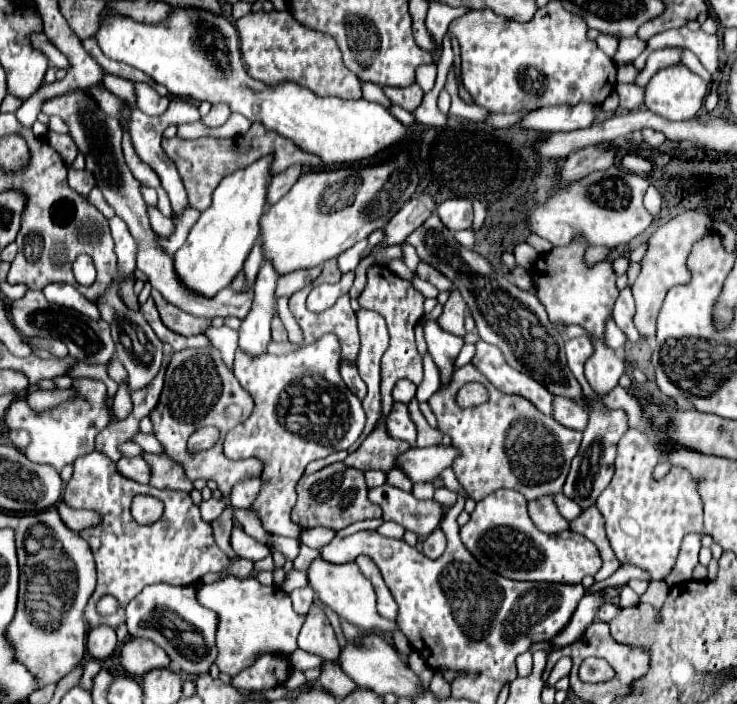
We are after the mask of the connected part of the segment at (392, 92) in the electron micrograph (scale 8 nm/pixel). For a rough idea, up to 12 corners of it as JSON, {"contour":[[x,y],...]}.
{"contour":[[418,84],[384,88],[396,106],[414,112],[424,98]]}

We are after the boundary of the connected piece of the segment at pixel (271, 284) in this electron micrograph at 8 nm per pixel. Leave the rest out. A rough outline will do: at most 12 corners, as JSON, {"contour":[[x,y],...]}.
{"contour":[[272,264],[254,284],[254,304],[238,342],[252,358],[266,354],[276,310]]}

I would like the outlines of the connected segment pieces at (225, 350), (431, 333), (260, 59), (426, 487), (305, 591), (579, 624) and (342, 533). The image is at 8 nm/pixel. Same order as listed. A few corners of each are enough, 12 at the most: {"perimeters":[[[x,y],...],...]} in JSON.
{"perimeters":[[[222,326],[204,332],[232,366],[238,332]],[[436,320],[424,324],[428,352],[448,386],[464,340],[444,334]],[[288,12],[236,20],[248,74],[362,98],[336,40]],[[416,482],[416,498],[432,498],[436,488],[432,482]],[[296,588],[290,598],[304,616],[314,600],[312,588]],[[586,594],[552,642],[568,646],[594,622],[602,596]],[[382,518],[355,522],[338,531],[345,537],[361,530],[377,530]]]}

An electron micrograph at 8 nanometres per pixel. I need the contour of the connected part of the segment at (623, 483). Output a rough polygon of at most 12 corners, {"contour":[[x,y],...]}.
{"contour":[[630,428],[596,506],[622,564],[664,580],[702,530],[698,480],[652,478],[656,448]]}

